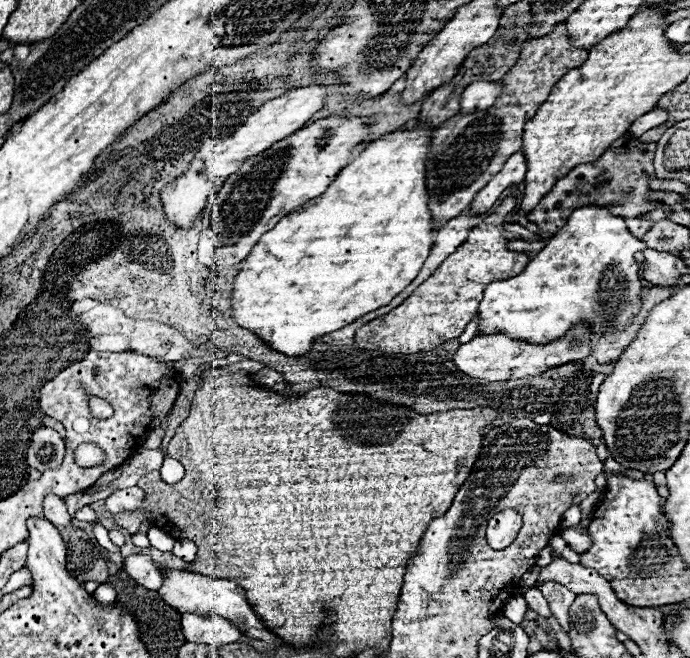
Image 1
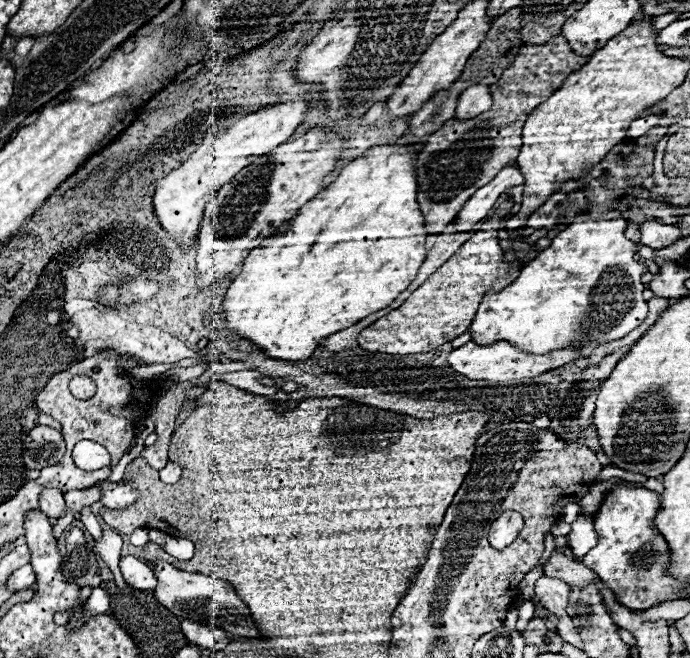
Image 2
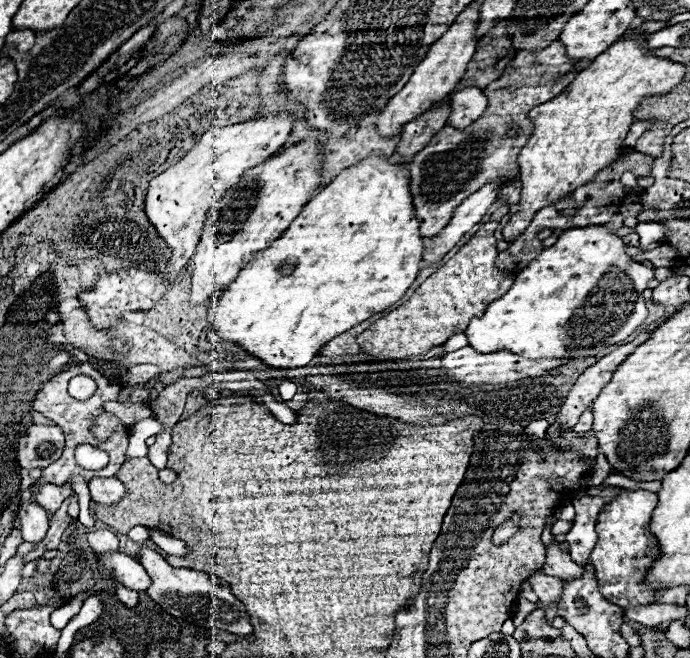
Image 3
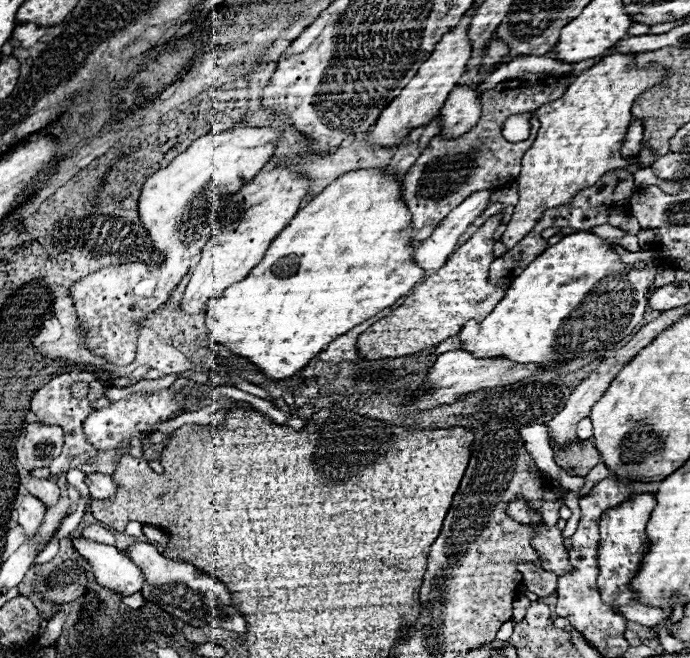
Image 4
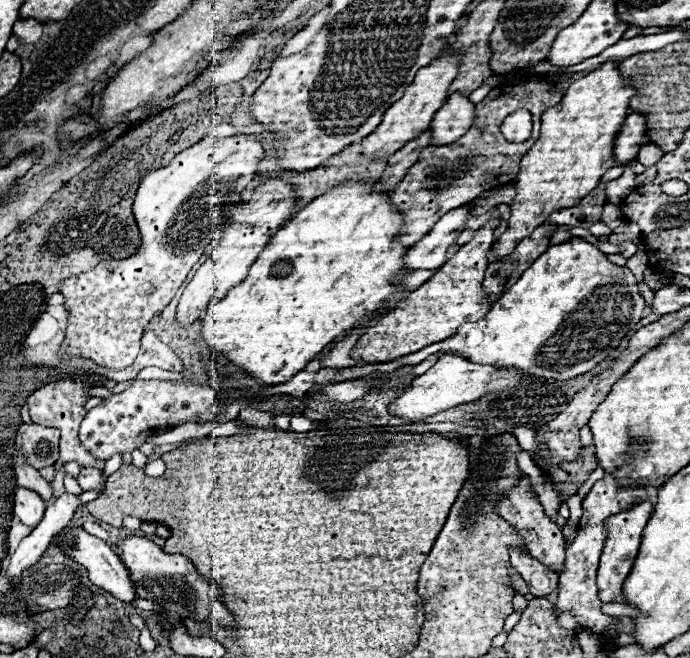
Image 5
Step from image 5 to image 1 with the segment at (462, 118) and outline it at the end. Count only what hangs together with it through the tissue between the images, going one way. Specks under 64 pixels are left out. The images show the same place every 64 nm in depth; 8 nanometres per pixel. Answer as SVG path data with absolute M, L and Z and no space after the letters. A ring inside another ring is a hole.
M474 82L474 84L470 84L462 92L460 112L470 114L476 110L488 110L494 104L500 90L502 90L500 82Z

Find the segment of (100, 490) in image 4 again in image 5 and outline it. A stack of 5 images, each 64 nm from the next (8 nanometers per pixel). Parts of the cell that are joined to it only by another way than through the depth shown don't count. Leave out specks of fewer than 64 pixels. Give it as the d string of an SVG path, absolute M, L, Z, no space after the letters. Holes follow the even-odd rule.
M80 468L78 474L78 484L82 490L92 490L98 488L102 484L102 472L98 468Z

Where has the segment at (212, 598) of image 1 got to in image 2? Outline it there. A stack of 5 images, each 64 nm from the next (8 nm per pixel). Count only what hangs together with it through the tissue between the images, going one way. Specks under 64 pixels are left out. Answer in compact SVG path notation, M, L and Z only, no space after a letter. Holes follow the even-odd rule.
M164 560L152 562L152 570L158 578L158 586L154 588L156 600L162 606L166 606L172 614L176 614L178 618L192 618L196 622L210 622L210 624L222 626L226 632L232 632L236 636L246 636L246 638L260 636L256 624L250 618L246 604L236 596L232 584L228 584L226 580L218 580L218 578L198 574L198 572L184 572Z

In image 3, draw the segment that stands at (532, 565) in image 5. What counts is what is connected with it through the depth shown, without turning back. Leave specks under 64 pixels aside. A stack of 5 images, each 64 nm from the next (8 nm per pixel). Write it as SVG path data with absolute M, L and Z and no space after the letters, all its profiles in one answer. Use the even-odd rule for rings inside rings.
M534 570L534 572L530 572L528 582L530 582L532 590L538 594L542 606L552 606L560 600L560 592L562 592L562 580L560 578L548 576L542 570Z

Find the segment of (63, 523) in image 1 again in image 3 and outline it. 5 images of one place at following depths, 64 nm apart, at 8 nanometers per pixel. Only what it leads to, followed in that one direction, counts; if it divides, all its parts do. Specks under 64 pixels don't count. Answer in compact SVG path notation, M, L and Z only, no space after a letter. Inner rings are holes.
M42 484L34 490L34 500L48 512L56 512L62 502L64 502L64 496L62 496L62 490L60 486L54 486L54 484Z

